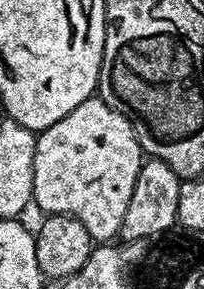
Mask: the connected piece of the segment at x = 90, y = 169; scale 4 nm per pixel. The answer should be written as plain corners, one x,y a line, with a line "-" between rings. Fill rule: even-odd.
93,95
84,101
78,107
74,107
74,111
70,111
70,115
66,115
62,119
58,119
58,123
54,123
54,127
44,129
38,134
36,146
34,147
34,167
33,167
33,195
32,200
35,208
41,209
41,214
57,213
58,215
70,215
74,219
78,219
78,223
82,223
82,227
86,227
86,231
96,243
108,243
119,234
122,227
122,219
126,219
126,206
130,204
130,195
134,191
134,179
138,179
138,171
140,170
140,162
142,160
142,150
138,139
134,135
132,125
128,122
127,117
123,117
117,109
111,109
105,101
101,101
99,96

